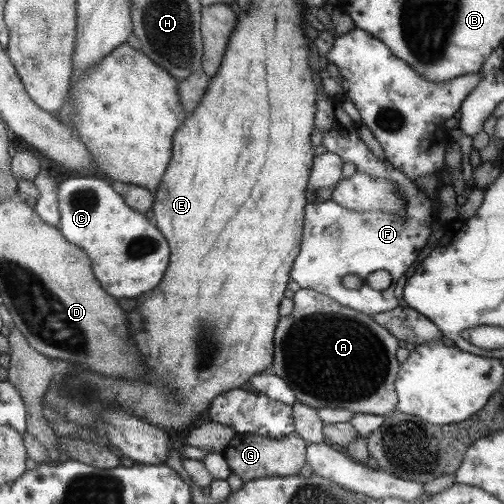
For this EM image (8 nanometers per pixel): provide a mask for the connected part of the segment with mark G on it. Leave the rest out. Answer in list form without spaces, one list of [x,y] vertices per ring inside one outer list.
[[[296,432],[281,439],[270,439],[255,434],[237,434],[222,453],[232,469],[232,474],[240,476],[244,483],[257,478],[298,475],[307,463],[307,444]]]

